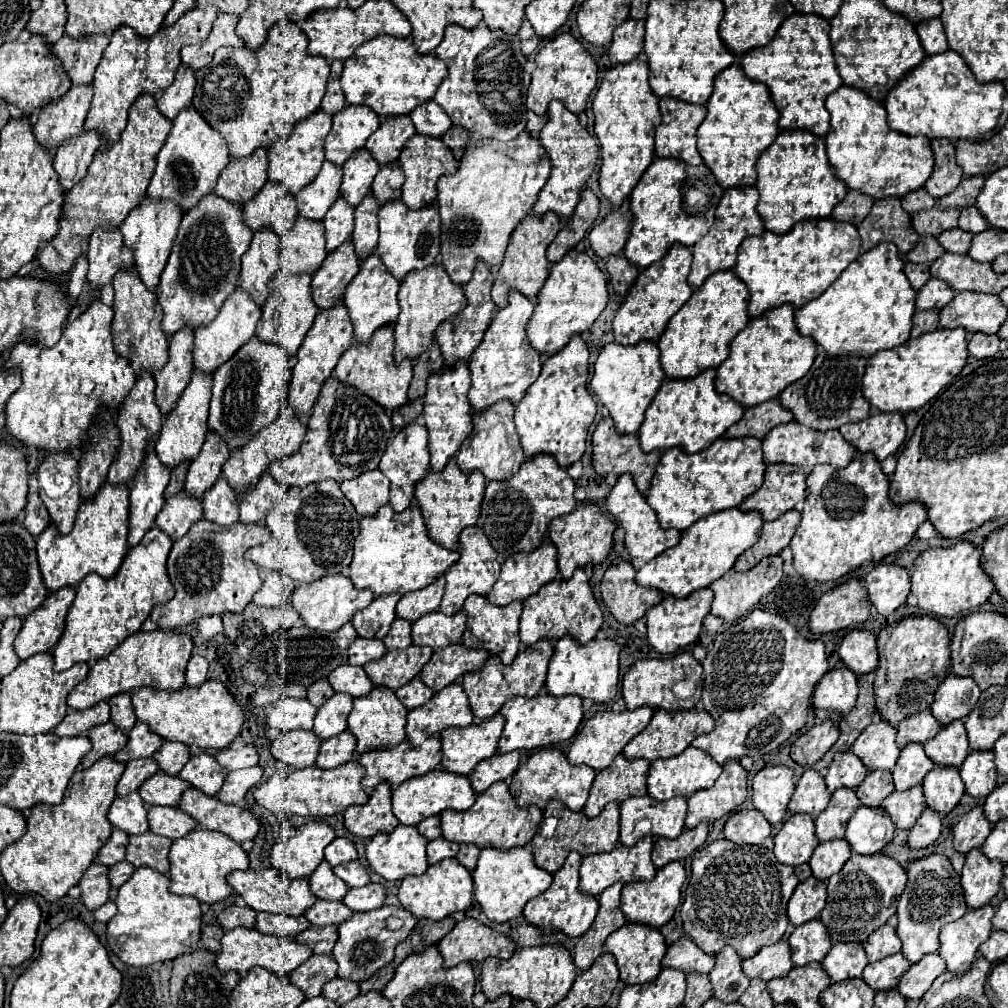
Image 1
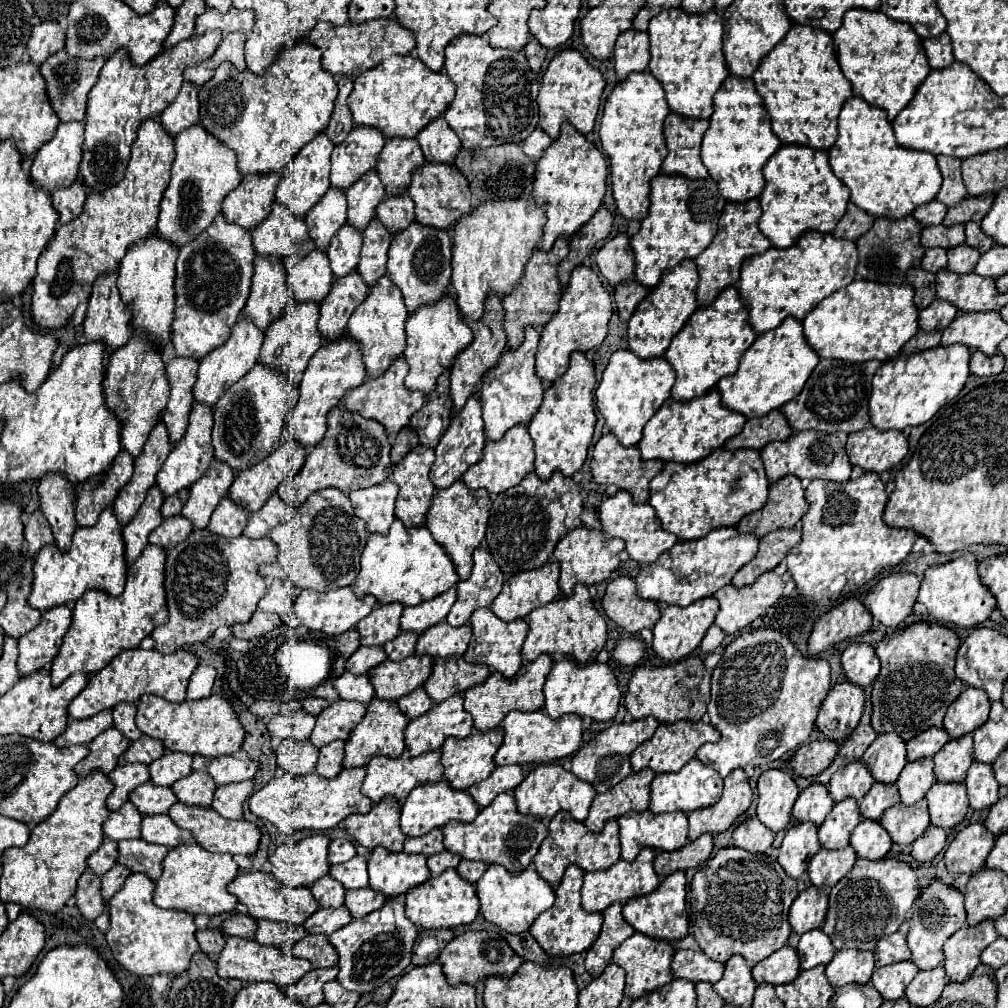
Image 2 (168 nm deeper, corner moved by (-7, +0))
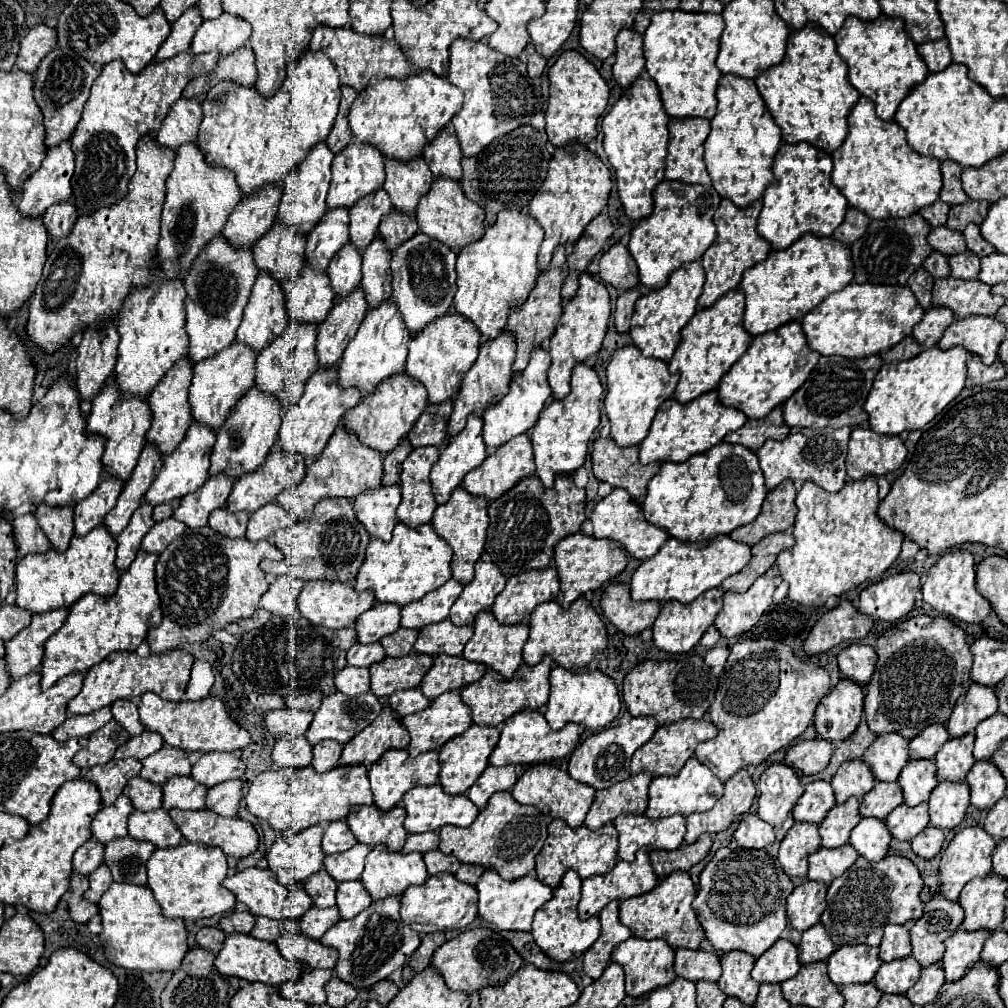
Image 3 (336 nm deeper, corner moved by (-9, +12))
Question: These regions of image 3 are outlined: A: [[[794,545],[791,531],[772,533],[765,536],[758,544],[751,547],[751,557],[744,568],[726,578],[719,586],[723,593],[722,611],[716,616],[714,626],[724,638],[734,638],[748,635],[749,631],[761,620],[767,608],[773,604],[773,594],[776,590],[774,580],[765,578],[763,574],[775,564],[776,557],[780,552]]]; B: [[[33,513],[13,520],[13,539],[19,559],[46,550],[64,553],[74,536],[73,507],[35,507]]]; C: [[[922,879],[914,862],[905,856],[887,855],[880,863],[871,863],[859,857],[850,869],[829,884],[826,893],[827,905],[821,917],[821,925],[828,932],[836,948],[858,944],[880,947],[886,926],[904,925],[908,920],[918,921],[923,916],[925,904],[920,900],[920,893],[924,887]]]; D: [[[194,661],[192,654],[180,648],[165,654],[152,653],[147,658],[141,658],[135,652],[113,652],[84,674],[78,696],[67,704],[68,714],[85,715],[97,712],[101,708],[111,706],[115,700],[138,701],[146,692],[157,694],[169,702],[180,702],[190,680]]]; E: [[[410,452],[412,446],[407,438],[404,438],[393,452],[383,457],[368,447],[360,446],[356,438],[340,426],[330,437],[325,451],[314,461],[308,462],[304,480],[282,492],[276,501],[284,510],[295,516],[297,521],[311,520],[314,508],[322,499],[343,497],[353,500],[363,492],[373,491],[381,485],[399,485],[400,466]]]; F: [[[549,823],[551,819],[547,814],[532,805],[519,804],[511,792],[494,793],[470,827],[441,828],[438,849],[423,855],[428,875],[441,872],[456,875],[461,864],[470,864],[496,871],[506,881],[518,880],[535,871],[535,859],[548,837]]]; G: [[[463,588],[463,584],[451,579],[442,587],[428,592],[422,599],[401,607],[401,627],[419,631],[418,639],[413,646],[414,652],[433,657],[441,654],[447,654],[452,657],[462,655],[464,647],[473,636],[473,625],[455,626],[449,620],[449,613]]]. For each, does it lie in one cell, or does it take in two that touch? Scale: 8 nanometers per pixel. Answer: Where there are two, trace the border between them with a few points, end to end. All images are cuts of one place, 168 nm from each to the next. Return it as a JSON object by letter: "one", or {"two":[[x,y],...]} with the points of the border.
{"A":{"two":[[762,575],[744,591],[726,591],[723,593]]},"B":{"two":[[33,513],[37,526],[49,541],[51,548]]},"C":"one","D":"one","E":{"two":[[384,457],[382,471],[381,484]]},"F":{"two":[[437,849],[446,854],[453,855],[461,863]]},"G":{"two":[[448,619],[429,623],[419,631]]}}

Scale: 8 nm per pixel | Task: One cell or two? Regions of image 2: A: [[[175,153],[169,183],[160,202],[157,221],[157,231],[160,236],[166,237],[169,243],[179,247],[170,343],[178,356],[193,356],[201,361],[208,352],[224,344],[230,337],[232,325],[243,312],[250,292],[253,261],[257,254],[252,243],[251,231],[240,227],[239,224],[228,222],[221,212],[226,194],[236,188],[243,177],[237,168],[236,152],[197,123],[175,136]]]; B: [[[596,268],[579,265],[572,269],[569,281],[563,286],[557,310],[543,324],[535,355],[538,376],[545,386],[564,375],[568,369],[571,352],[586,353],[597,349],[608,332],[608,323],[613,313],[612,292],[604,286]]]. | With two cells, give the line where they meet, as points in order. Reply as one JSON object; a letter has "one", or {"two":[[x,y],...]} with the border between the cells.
{"A":{"two":[[220,210],[208,225],[191,240],[188,240],[179,247]]},"B":"one"}

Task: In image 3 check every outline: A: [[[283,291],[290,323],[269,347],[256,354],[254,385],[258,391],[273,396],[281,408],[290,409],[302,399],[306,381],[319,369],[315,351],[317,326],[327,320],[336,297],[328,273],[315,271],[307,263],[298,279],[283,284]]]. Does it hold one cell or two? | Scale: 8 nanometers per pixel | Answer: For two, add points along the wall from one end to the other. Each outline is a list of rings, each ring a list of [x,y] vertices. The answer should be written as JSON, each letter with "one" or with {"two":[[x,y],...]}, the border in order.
{"A":{"two":[[290,322],[312,323],[316,327]]}}

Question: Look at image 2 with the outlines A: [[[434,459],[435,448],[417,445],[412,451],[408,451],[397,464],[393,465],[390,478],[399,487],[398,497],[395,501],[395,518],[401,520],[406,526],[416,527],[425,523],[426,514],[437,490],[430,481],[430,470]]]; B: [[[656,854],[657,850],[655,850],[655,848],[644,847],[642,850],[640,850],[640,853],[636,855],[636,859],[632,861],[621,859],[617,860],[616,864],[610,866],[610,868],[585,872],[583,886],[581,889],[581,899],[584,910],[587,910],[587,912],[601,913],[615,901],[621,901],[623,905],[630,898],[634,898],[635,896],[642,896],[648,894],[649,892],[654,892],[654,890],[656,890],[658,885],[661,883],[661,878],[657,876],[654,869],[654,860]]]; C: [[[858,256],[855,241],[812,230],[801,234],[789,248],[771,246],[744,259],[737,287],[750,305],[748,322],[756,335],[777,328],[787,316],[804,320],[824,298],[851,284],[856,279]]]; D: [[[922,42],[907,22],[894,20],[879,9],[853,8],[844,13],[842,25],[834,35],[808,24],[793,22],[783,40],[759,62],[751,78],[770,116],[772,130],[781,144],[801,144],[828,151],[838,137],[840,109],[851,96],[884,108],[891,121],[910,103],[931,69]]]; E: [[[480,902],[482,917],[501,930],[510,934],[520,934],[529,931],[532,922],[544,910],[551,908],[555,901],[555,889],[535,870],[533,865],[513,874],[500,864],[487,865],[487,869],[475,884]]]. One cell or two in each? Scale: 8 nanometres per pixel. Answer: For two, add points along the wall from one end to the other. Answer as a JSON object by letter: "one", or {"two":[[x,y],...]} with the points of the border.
{"A":"one","B":"one","C":"one","D":{"two":[[833,35],[834,53],[839,63],[839,68],[850,83],[853,94]]},"E":"one"}

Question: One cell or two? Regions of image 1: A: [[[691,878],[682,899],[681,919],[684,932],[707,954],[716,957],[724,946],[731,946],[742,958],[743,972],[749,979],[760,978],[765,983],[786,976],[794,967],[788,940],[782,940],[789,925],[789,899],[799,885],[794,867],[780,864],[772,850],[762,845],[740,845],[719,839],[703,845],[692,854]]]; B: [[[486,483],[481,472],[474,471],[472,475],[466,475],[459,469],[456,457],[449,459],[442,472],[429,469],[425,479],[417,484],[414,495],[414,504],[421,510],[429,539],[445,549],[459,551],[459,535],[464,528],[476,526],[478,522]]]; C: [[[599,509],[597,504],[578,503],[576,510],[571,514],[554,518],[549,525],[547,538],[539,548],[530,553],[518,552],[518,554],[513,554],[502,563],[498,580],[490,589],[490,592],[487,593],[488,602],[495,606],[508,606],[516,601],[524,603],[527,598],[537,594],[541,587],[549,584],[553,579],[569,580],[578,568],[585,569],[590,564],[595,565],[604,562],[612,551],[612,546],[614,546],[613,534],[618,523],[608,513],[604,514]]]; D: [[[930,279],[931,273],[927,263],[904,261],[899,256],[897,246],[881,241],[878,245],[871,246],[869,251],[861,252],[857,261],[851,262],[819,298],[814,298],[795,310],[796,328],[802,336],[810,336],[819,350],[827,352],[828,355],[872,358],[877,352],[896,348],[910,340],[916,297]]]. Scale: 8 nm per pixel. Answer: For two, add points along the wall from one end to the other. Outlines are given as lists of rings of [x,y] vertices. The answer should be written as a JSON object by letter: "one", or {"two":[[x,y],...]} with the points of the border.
{"A":{"two":[[781,939],[763,945],[750,957],[742,960]]},"B":"one","C":{"two":[[547,538],[556,550],[557,574],[559,577]]},"D":{"two":[[904,261],[902,271],[917,293]]}}

